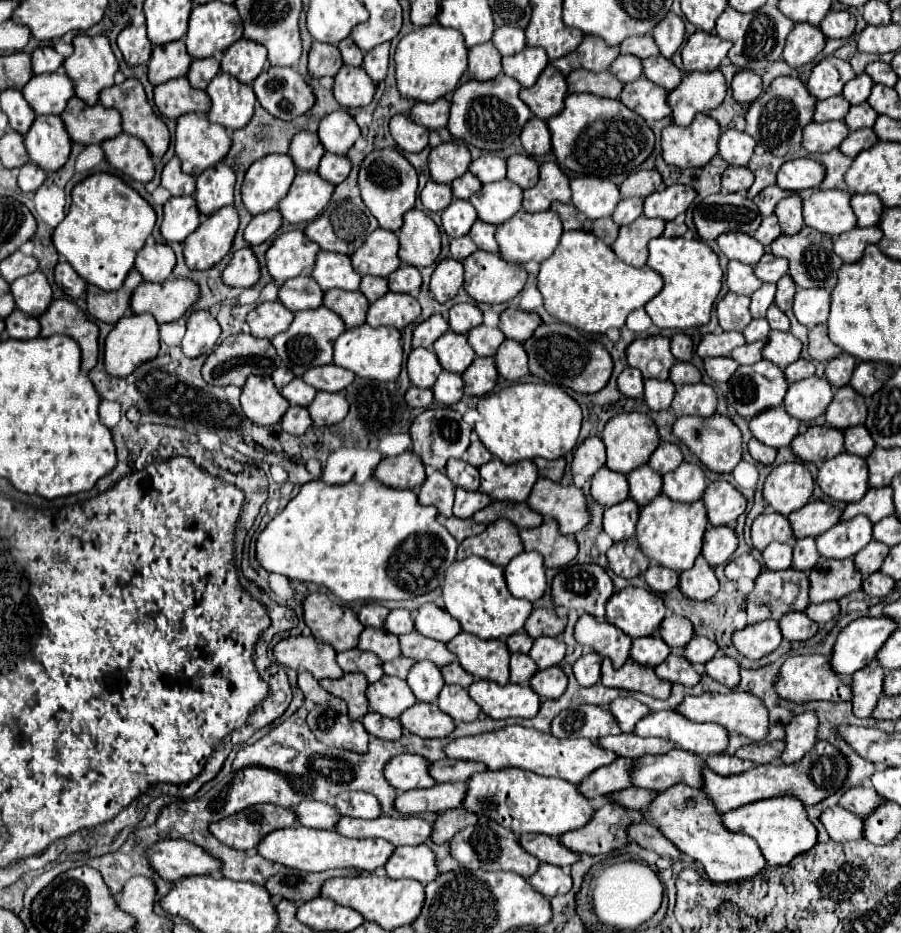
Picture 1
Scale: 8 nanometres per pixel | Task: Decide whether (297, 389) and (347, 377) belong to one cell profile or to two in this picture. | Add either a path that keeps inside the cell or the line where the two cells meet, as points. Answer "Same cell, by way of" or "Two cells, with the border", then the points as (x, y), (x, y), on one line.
Two cells, with the border (302, 377), (305, 383), (308, 383), (309, 385), (315, 387), (315, 389), (317, 389), (318, 392)

